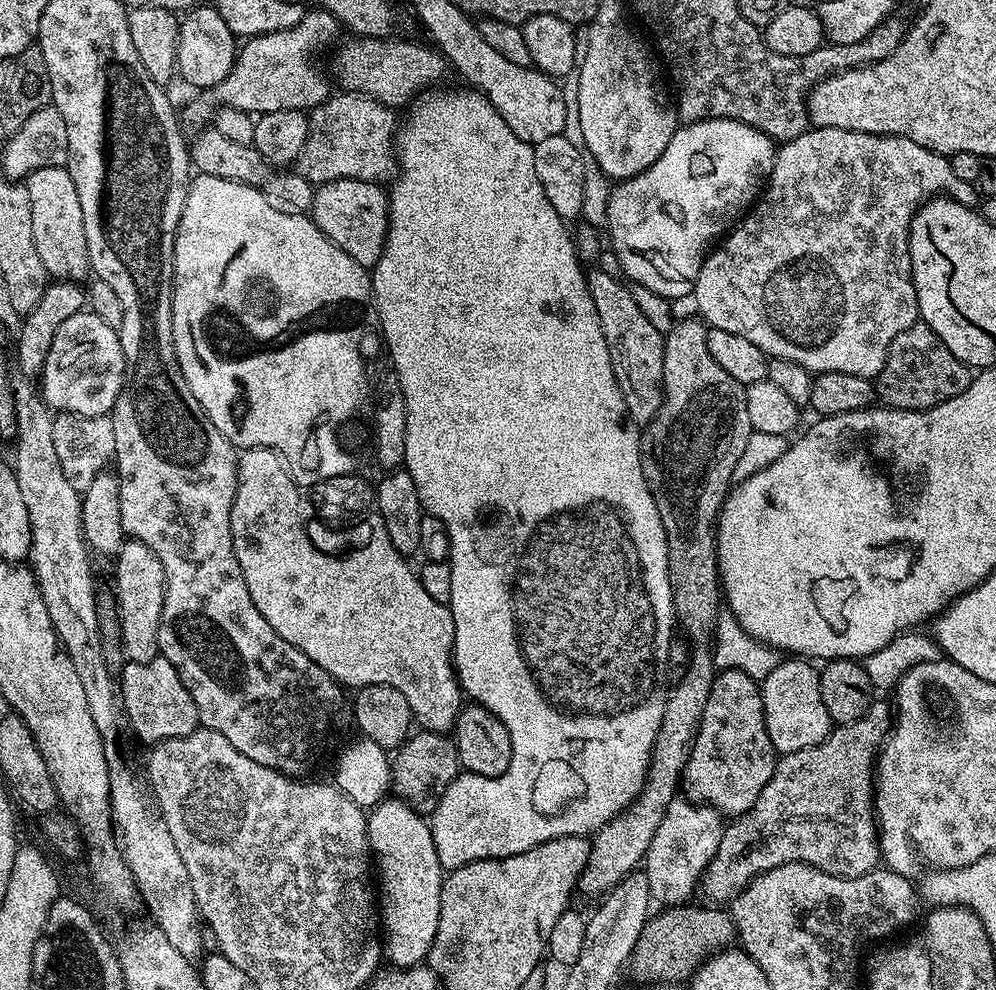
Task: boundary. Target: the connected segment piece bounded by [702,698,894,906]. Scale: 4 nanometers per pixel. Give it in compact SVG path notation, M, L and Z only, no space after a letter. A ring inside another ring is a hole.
M876 698L862 718L835 725L822 742L806 746L806 750L783 753L776 761L770 782L762 786L758 802L725 827L722 842L718 842L718 854L714 854L710 866L704 871L702 892L712 899L709 901L716 906L727 905L755 876L790 862L809 864L842 878L858 878L874 871L882 860L874 811L876 761L893 723L893 705Z

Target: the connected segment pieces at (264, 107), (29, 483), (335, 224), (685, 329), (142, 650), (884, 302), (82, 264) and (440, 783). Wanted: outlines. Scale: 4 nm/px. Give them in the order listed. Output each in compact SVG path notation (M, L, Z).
M317 7L316 12L305 11L304 17L290 30L274 30L261 36L245 39L239 45L238 55L227 78L210 89L212 96L220 96L219 103L226 108L237 108L249 114L263 114L274 110L311 110L324 103L330 95L329 77L316 65L316 55L330 44L337 43L336 35L342 32L342 25L325 8Z
M23 374L13 375L12 384L17 410L14 467L18 491L24 499L26 514L30 514L30 567L36 575L42 602L46 602L46 610L50 613L56 639L68 655L68 660L74 662L74 671L78 673L82 691L86 694L86 706L90 706L94 726L104 740L116 843L120 845L120 854L124 857L126 866L130 866L139 899L142 902L144 900L148 906L151 919L162 930L162 934L166 934L170 946L174 946L178 954L196 962L201 959L205 949L203 950L204 936L200 933L202 917L196 905L194 890L190 886L190 874L186 874L186 865L178 855L174 838L170 838L170 830L161 820L159 811L150 803L145 785L142 780L140 785L127 758L115 744L120 731L125 731L126 720L118 701L118 686L113 671L104 657L100 635L102 618L96 614L96 584L92 581L93 557L84 542L81 493L76 492L66 479L66 474L62 474L62 462L58 462L58 454L54 451L53 409L44 403L43 395L29 377Z
M331 180L316 188L310 218L334 246L350 254L358 266L371 270L382 254L388 233L388 192L370 180Z
M699 319L680 320L672 329L667 329L664 338L664 400L656 411L656 417L643 429L640 438L640 457L642 458L642 474L646 474L646 482L650 486L650 494L654 498L654 506L658 506L658 514L664 523L666 538L668 539L668 573L672 583L672 596L680 596L680 600L692 600L696 592L700 592L700 616L705 616L709 621L715 622L722 614L722 589L720 586L720 567L716 564L716 537L714 535L714 521L720 515L725 500L728 499L730 489L733 487L732 475L734 466L742 450L746 450L746 442L750 442L752 423L750 422L750 410L746 408L746 391L741 385L728 381L726 370L718 366L714 360L714 354L708 349L708 328Z
M125 539L116 551L116 613L120 625L119 647L128 660L150 662L150 658L160 655L158 646L158 626L162 622L162 606L166 590L166 574L162 562L150 546L138 540Z
M812 126L808 131L798 134L798 138L783 141L776 149L776 161L762 195L751 211L723 237L722 243L709 251L702 270L698 270L692 296L696 300L697 310L701 312L699 315L703 323L718 330L730 330L730 334L742 334L742 338L754 342L754 346L758 346L758 350L765 352L768 357L790 358L790 362L806 366L813 374L837 372L869 378L879 376L890 350L890 342L894 342L902 330L910 330L910 326L920 320L910 266L910 226L912 215L919 210L921 204L941 194L969 206L975 205L978 200L976 185L958 178L948 157L926 150L926 146L918 146L918 142L910 142L910 138L905 136L879 136L869 132Z
M67 167L40 168L26 178L33 214L34 243L38 255L53 281L84 282L90 276L90 258L86 248L86 226L82 222L82 202L74 190L74 178Z
M417 731L395 749L391 757L392 776L390 788L404 803L415 812L431 814L438 802L446 794L450 782L461 771L456 741L451 735L442 732Z

